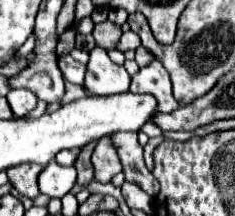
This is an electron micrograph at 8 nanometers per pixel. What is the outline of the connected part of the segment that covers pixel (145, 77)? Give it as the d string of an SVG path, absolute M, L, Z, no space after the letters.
M155 59L149 65L141 67L133 79L131 79L131 93L149 93L157 99L157 107L161 113L171 113L175 109L179 109L177 99L171 93L171 81L169 81L169 73L165 71L165 67Z

